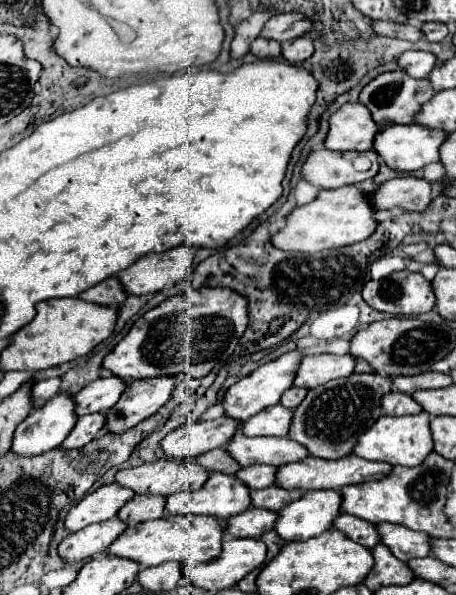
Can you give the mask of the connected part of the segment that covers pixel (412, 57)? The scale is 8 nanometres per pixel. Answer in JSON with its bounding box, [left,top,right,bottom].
[399,50,437,78]

